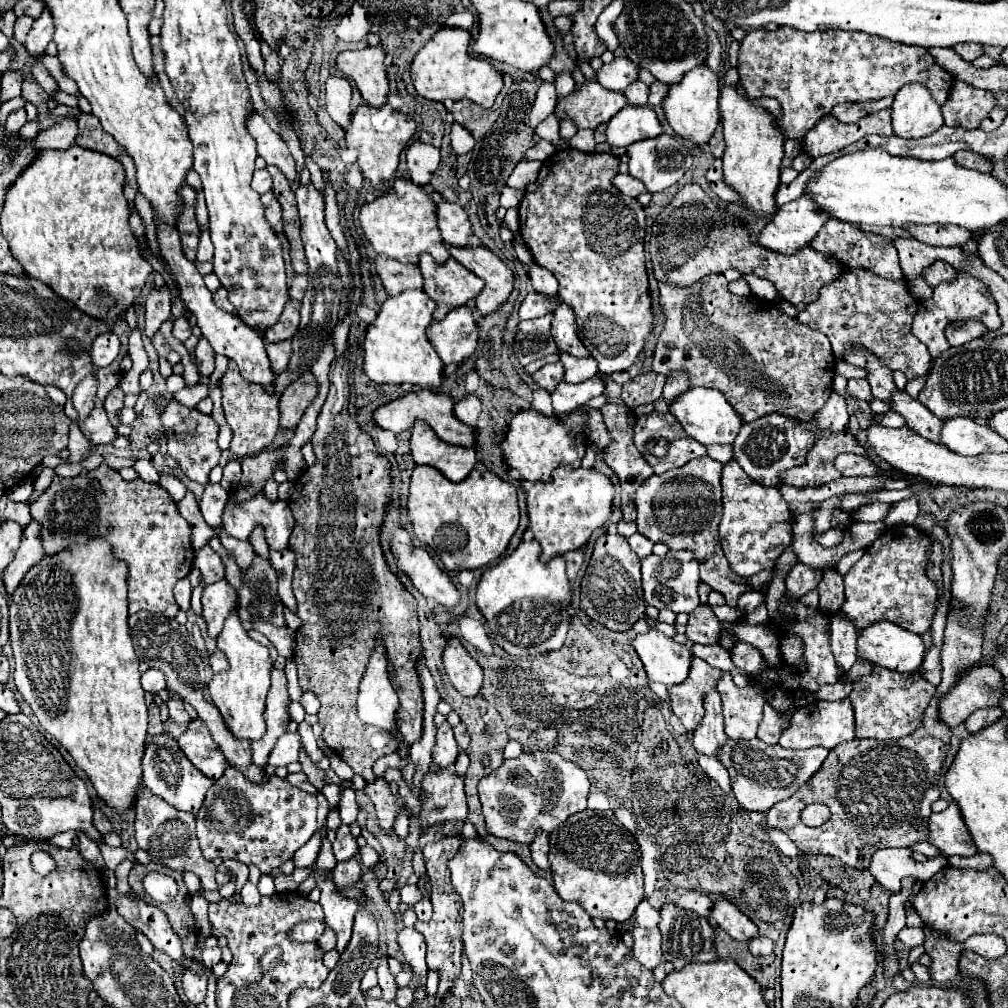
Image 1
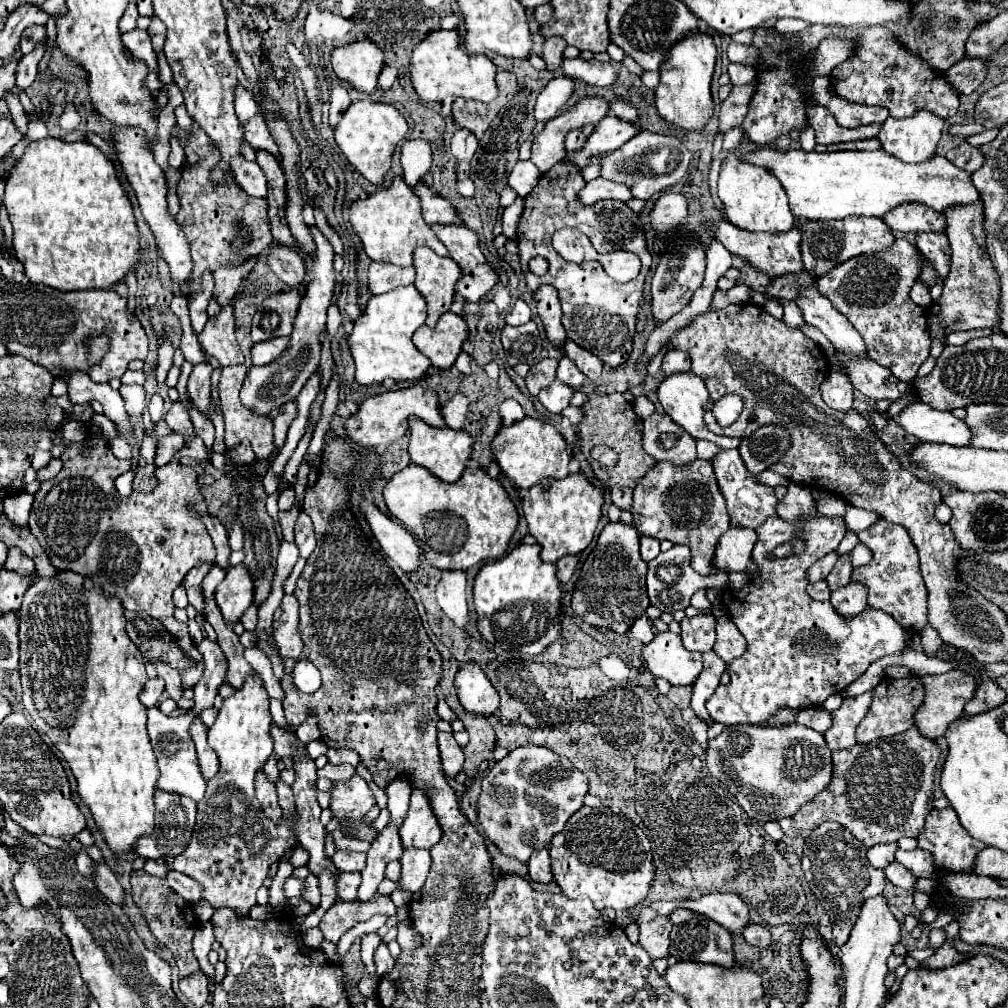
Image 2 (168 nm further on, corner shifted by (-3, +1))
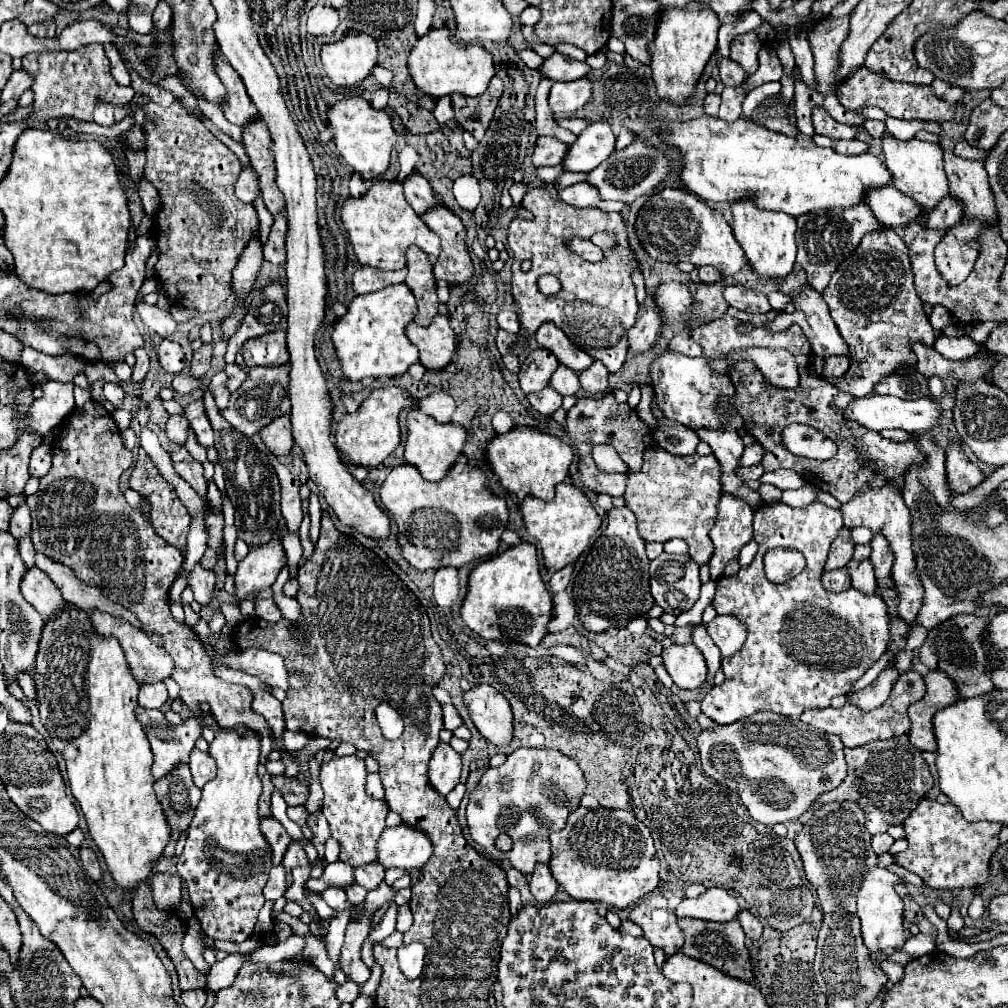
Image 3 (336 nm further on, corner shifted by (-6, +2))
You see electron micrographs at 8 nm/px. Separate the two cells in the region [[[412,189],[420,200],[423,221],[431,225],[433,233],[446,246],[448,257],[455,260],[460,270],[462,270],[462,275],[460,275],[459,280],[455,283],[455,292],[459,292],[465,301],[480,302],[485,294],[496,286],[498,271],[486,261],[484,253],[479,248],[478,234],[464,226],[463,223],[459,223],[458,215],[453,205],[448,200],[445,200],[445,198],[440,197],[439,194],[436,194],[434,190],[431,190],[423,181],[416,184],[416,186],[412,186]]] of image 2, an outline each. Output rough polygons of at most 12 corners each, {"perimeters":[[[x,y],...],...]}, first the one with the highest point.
{"perimeters":[[[423,181],[412,186],[429,225],[459,224],[453,205]],[[463,223],[432,224],[462,275],[454,290],[480,302],[498,271]]]}

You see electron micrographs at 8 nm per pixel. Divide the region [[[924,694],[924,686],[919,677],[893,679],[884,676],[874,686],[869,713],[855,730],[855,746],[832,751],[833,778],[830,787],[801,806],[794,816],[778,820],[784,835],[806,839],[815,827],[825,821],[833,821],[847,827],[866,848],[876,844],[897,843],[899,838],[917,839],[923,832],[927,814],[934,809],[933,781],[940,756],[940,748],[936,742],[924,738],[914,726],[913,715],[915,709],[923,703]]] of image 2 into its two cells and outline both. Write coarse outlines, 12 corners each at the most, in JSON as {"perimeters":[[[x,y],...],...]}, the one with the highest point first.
{"perimeters":[[[883,677],[857,745],[896,736],[914,725],[924,700],[919,677]],[[914,725],[832,751],[830,787],[778,820],[866,848],[915,838],[940,748]]]}

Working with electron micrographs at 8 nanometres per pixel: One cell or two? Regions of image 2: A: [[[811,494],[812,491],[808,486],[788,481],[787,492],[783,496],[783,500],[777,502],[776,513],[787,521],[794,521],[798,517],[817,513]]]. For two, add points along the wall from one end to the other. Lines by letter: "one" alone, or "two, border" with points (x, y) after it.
A: one

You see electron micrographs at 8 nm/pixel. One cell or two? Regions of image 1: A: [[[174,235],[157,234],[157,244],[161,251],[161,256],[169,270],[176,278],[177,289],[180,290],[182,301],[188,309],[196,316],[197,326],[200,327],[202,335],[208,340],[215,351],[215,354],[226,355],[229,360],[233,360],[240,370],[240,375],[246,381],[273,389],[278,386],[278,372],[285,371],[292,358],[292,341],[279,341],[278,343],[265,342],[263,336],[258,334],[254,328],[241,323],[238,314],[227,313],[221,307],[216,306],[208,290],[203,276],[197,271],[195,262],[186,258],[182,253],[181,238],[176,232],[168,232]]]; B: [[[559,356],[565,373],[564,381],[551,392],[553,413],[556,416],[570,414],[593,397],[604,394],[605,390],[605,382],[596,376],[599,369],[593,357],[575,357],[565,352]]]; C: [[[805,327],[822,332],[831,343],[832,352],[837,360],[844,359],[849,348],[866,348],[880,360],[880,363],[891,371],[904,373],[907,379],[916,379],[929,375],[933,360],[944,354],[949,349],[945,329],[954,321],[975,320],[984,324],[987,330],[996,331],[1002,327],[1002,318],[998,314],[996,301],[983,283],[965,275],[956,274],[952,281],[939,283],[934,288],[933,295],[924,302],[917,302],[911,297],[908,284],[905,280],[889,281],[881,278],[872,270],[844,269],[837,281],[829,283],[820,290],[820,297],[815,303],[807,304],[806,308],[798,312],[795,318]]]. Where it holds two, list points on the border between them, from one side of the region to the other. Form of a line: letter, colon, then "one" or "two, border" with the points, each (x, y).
A: two, border (265, 342), (265, 353), (269, 359), (269, 364), (277, 372)
B: two, border (595, 376), (587, 378), (582, 382), (570, 383), (564, 381)
C: two, border (920, 303), (913, 314), (910, 329), (927, 348), (932, 360)

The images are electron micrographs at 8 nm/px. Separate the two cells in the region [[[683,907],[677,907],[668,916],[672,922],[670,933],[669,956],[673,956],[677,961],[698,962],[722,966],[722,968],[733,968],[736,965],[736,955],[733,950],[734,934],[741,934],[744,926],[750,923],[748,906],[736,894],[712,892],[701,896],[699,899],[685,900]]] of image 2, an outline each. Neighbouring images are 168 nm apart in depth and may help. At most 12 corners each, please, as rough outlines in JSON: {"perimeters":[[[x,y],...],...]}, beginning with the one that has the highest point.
{"perimeters":[[[717,891],[685,900],[682,909],[702,914],[732,934],[750,923],[736,894]],[[677,907],[669,956],[736,965],[732,932]]]}

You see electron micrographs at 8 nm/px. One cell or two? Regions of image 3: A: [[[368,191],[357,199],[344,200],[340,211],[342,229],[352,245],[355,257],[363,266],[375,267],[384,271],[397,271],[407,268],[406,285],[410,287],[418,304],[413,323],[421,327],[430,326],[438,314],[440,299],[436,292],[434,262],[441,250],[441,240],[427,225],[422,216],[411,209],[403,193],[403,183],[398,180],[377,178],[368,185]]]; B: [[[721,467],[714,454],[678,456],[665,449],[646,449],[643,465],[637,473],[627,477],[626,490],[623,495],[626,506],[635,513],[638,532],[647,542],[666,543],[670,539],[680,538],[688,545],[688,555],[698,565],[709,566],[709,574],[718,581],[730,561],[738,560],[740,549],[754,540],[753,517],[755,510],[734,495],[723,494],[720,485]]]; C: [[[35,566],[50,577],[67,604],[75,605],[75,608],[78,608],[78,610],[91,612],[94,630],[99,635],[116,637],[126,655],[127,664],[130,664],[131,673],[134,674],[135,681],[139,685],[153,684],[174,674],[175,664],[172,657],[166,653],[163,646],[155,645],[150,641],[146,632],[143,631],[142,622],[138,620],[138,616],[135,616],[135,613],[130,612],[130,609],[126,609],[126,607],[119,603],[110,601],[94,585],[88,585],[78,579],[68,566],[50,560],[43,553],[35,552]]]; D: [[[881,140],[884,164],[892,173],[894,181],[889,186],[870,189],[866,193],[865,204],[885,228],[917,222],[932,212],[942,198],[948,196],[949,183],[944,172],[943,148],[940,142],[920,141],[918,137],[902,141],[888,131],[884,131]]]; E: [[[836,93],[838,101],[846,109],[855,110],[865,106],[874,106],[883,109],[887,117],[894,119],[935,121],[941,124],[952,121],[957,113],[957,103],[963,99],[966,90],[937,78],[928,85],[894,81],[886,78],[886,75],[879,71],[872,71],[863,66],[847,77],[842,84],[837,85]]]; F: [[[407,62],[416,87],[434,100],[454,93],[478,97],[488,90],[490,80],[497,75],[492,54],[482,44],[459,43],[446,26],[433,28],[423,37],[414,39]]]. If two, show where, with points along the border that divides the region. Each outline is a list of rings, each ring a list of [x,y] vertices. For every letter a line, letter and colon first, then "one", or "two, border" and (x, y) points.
A: two, border (434, 258), (417, 245), (411, 245), (405, 251), (407, 267)
B: two, border (722, 493), (719, 496), (715, 521), (708, 533), (713, 551), (707, 563)
C: two, border (90, 611), (97, 609), (101, 612), (107, 612), (111, 616), (129, 622), (142, 631)
D: two, border (893, 183), (898, 189), (916, 200), (928, 212)
E: two, border (931, 84), (933, 91), (941, 99), (956, 104)
F: one

